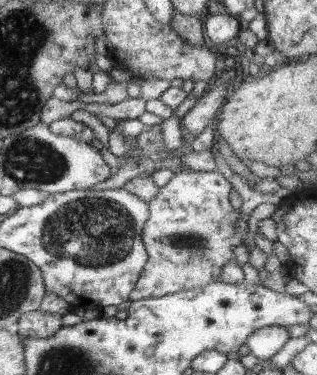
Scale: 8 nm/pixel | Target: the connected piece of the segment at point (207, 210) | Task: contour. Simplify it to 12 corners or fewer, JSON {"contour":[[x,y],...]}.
{"contour":[[184,165],[148,203],[130,301],[222,280],[242,214]]}

